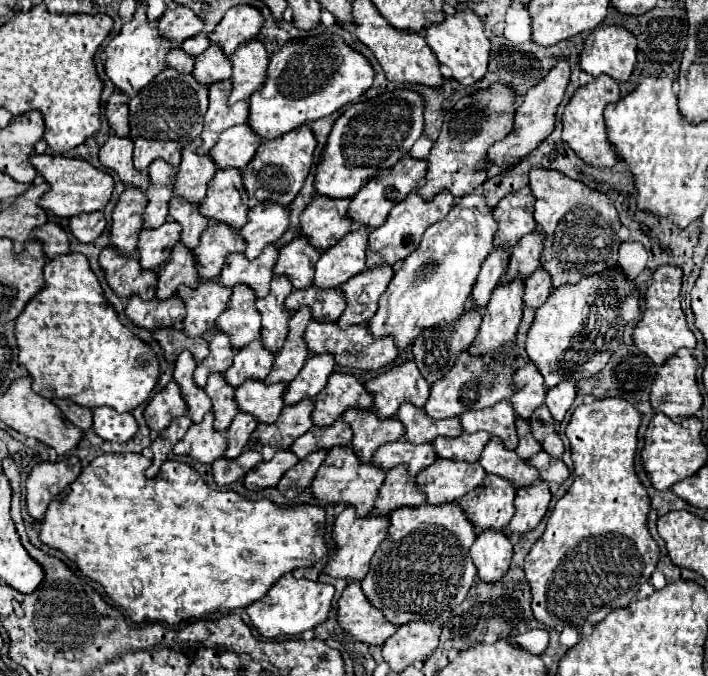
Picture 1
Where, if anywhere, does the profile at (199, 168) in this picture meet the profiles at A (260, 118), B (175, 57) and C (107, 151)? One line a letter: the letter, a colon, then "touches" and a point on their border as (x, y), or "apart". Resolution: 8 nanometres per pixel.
A: apart
B: apart
C: apart

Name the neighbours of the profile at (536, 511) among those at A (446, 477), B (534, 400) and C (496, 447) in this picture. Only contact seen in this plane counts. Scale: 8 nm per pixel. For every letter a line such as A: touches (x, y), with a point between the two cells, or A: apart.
A: apart
B: apart
C: touches (529, 485)

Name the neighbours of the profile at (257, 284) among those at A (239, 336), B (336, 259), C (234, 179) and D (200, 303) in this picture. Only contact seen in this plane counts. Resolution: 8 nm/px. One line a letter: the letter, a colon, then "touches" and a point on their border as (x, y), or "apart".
A: touches (247, 286)
B: apart
C: apart
D: touches (222, 284)

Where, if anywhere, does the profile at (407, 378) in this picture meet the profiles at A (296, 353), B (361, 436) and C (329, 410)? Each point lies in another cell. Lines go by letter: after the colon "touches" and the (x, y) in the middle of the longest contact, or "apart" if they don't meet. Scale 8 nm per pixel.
A: apart
B: touches (379, 417)
C: touches (371, 394)

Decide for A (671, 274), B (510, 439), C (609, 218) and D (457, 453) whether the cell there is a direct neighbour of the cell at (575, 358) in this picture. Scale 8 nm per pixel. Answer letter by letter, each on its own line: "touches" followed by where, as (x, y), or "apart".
A: touches (640, 318)
B: apart
C: touches (584, 276)
D: apart

